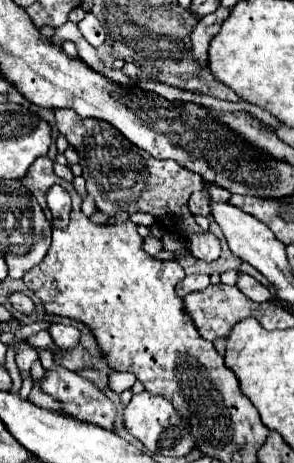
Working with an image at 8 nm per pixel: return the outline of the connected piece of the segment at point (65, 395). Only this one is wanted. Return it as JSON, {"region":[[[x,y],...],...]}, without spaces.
{"region":[[[40,350],[40,360],[42,360],[42,366],[44,366],[46,374],[40,380],[34,380],[34,384],[40,386],[42,392],[56,398],[62,404],[64,414],[70,414],[78,420],[84,420],[84,422],[102,426],[106,430],[112,430],[112,422],[116,418],[116,406],[90,380],[86,380],[86,378],[78,376],[76,372],[70,372],[64,366],[56,364],[54,358],[52,358],[52,352],[48,352],[48,350]]]}

